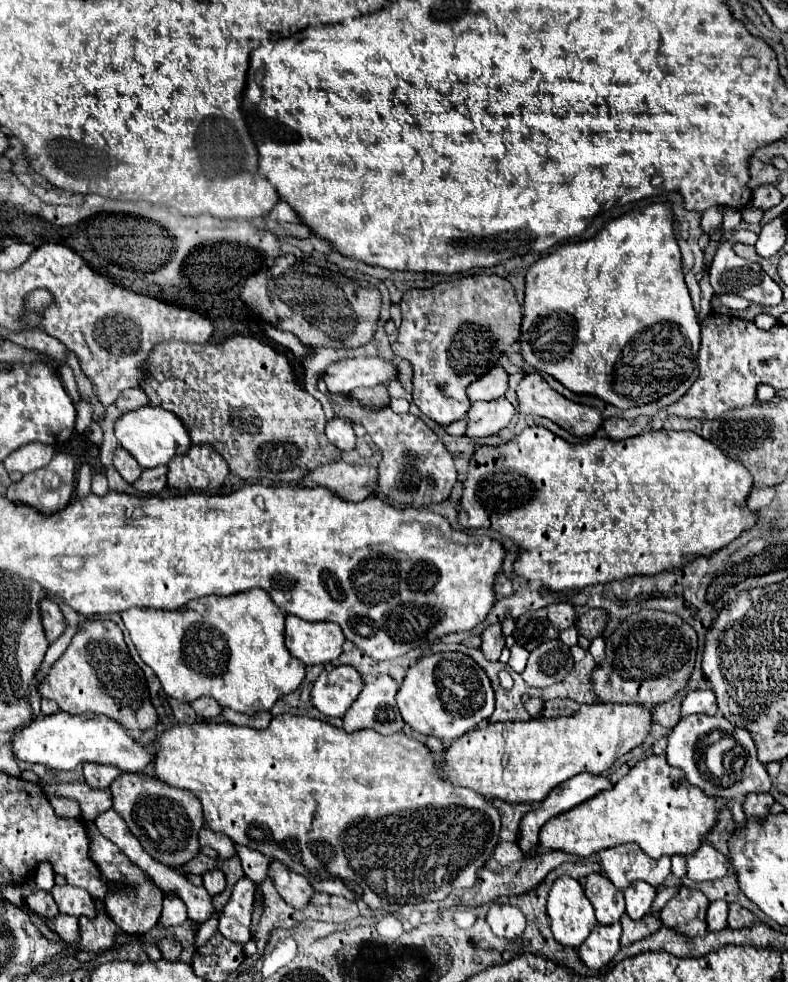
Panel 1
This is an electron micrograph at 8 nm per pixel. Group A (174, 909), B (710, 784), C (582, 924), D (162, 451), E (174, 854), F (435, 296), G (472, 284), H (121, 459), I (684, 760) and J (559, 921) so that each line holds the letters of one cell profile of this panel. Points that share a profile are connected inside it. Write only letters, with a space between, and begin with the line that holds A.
A
B I
C J
D
E
F G
H

